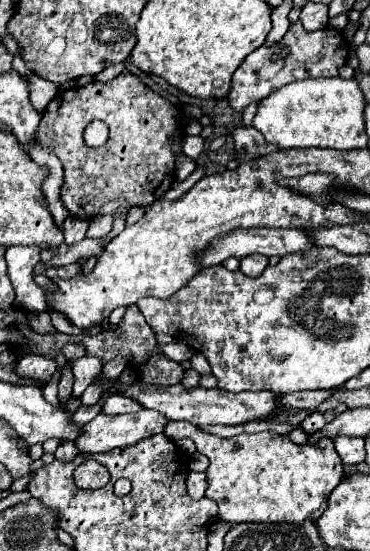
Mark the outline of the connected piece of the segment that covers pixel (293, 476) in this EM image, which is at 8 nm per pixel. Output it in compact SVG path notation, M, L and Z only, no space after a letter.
M169 421L165 435L169 439L189 437L195 441L197 451L209 457L209 461L211 461L207 467L209 487L205 491L205 497L217 501L219 517L225 521L231 521L231 523L293 523L293 525L299 525L307 519L317 523L319 515L323 515L323 511L327 509L327 499L329 499L331 491L345 477L343 463L341 463L331 439L321 439L317 445L311 445L311 443L295 445L295 443L287 441L287 437L281 437L281 435L275 435L269 431L243 433L243 435L223 439L223 437L205 433L187 421Z

